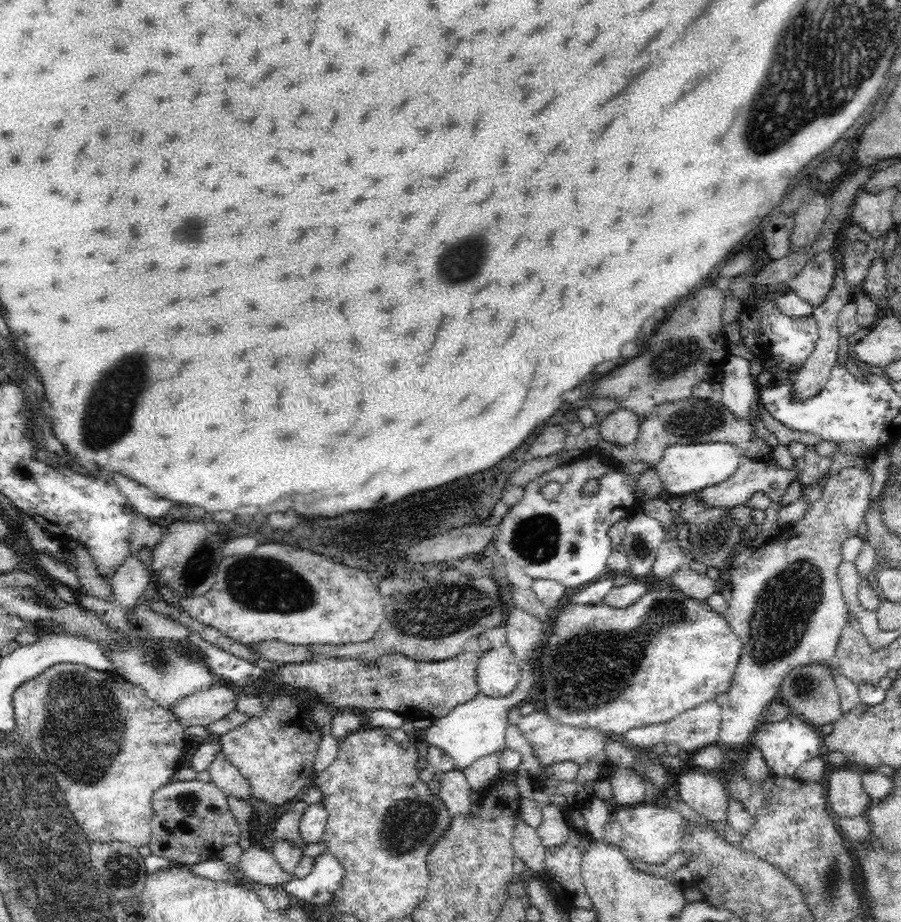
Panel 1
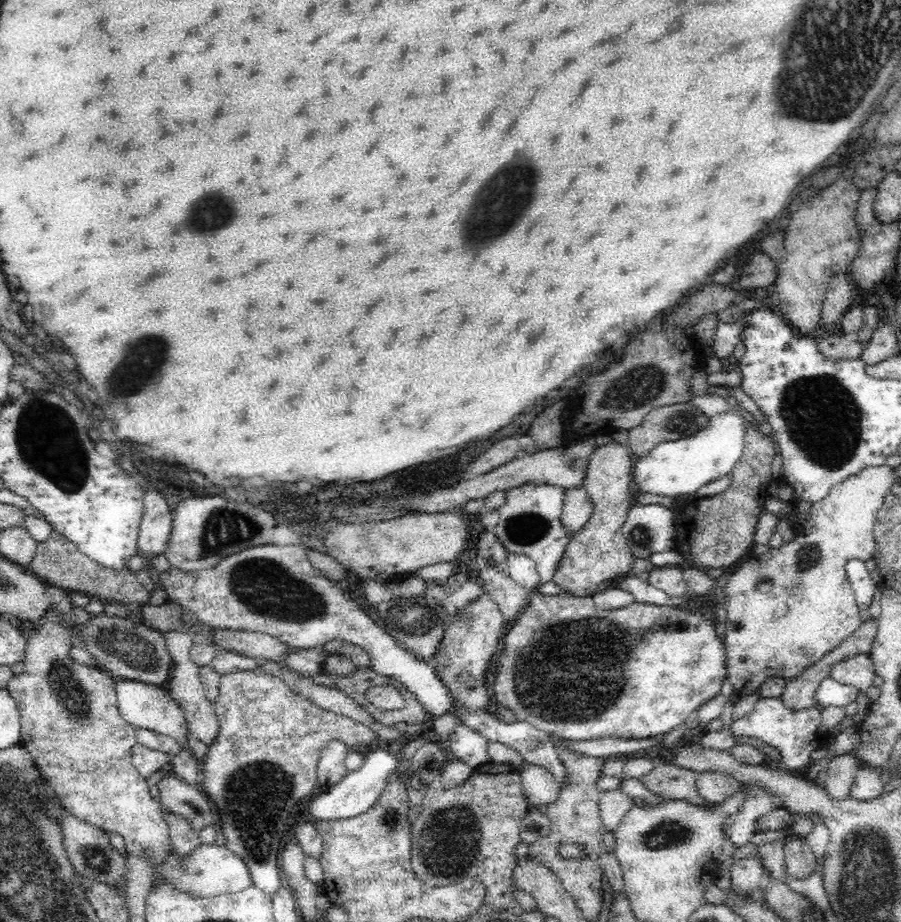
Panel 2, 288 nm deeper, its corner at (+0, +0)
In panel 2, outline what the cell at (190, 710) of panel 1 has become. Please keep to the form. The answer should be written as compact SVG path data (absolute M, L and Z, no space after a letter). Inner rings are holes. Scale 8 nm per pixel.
M118 680L116 682L116 694L118 694L118 710L122 718L136 726L136 728L148 728L164 736L172 736L178 740L182 748L188 746L188 720L182 710L182 706L164 690L164 686L152 686L144 682L132 682L132 680Z

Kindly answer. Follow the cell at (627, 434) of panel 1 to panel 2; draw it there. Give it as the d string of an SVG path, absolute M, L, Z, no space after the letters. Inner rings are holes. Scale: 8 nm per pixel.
M612 440L592 452L582 486L590 502L594 504L594 512L588 520L588 526L582 528L566 546L558 572L552 578L552 582L558 584L566 594L578 598L592 598L596 594L596 586L618 576L628 576L632 572L636 558L632 554L632 548L628 546L628 540L622 536L622 526L626 524L634 502L634 498L630 498L630 482L634 482L632 472L634 462L632 450L628 446Z

